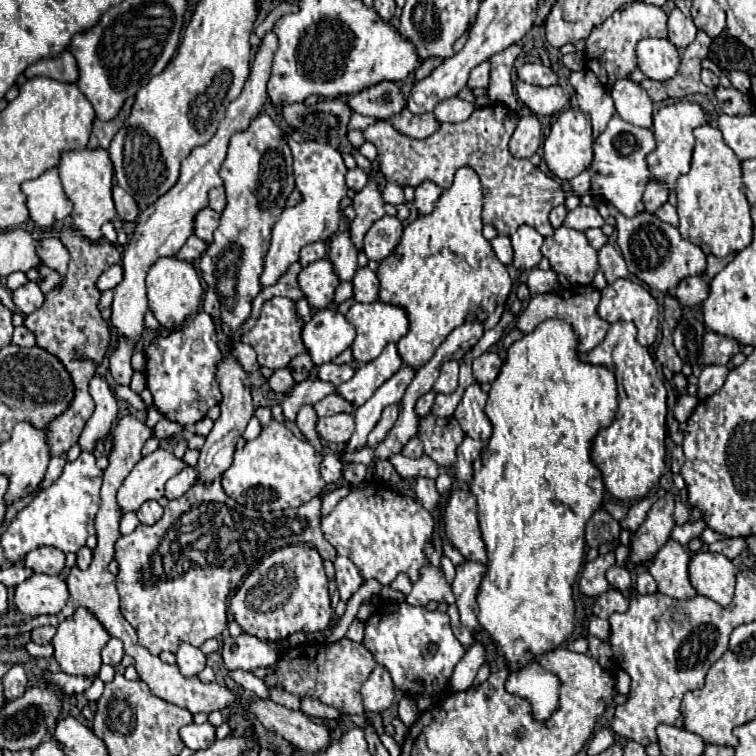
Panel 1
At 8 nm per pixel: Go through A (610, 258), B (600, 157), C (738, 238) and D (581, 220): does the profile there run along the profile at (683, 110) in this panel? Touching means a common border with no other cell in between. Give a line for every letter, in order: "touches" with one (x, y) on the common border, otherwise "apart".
A: apart
B: touches (650, 152)
C: touches (691, 154)
D: apart

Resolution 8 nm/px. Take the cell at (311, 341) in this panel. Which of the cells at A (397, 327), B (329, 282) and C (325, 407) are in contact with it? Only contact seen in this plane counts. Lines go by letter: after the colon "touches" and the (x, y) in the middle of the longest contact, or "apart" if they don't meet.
A: touches (352, 326)
B: touches (323, 308)
C: apart

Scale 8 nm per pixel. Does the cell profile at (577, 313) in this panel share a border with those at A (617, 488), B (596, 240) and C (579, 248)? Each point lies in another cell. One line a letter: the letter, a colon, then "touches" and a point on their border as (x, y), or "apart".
A: touches (601, 342)
B: apart
C: touches (582, 284)

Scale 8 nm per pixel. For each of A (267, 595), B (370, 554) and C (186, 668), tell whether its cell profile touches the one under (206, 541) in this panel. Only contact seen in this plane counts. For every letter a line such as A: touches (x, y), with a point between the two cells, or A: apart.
A: touches (255, 566)
B: touches (326, 539)
C: touches (189, 643)

